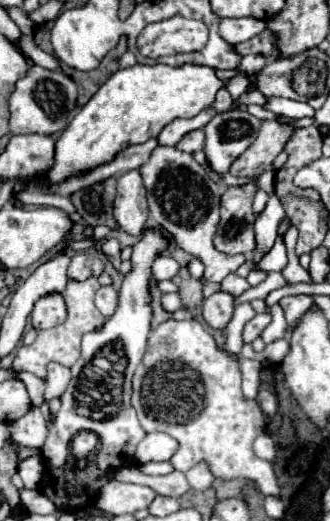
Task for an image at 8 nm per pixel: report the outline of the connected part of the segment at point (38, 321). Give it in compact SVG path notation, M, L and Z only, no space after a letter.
M48 294L42 296L30 314L32 328L42 330L42 328L54 328L66 320L66 304L62 294Z

